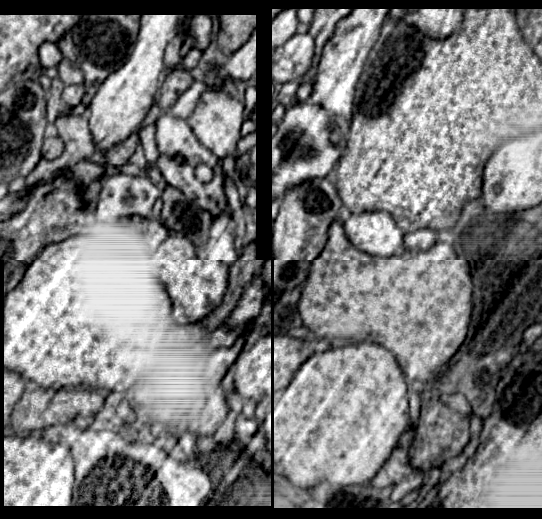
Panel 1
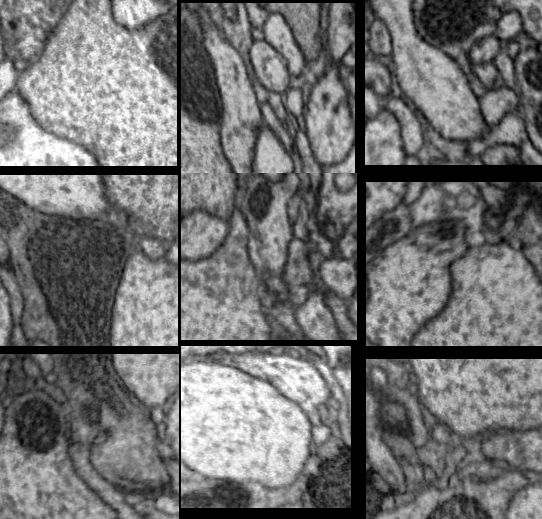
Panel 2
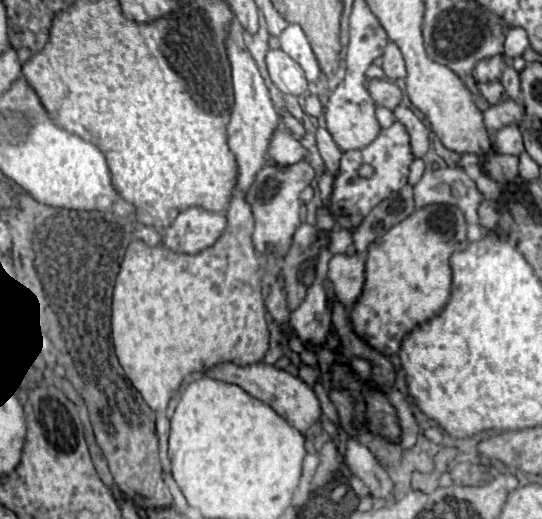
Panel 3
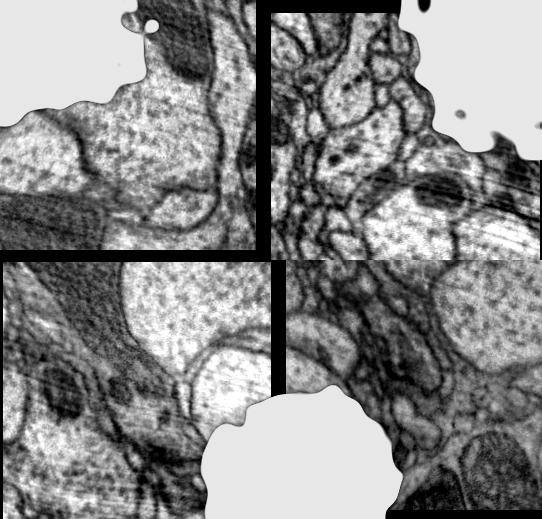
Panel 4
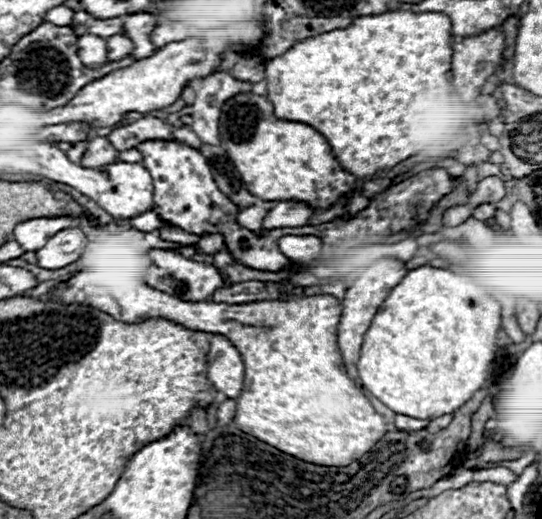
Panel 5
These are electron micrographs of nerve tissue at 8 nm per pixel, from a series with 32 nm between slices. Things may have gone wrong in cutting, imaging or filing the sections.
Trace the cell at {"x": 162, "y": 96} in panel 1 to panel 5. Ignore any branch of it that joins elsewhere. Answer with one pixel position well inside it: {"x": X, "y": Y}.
{"x": 100, "y": 152}

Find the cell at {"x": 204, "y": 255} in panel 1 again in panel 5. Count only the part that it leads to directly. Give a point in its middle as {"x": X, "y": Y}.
{"x": 290, "y": 213}

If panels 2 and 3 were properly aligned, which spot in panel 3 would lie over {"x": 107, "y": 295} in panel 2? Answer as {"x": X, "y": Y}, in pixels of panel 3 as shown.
{"x": 105, "y": 283}

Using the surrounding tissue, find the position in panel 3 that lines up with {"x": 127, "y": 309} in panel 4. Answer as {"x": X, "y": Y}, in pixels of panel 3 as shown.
{"x": 117, "y": 327}

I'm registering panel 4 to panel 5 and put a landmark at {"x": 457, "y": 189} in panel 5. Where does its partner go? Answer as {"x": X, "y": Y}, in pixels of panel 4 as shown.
{"x": 427, "y": 404}

